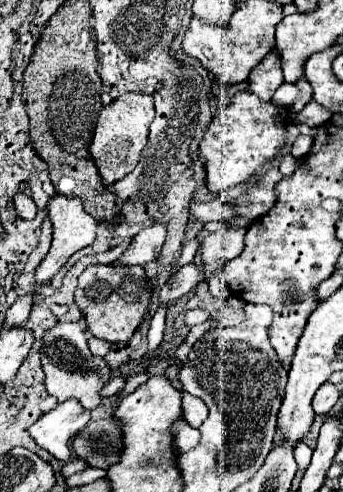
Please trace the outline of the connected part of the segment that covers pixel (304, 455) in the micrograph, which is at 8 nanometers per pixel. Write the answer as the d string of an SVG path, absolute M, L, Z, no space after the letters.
M300 441L296 444L294 449L294 457L296 457L296 463L298 463L298 469L304 471L311 462L313 449L308 447L304 442Z

